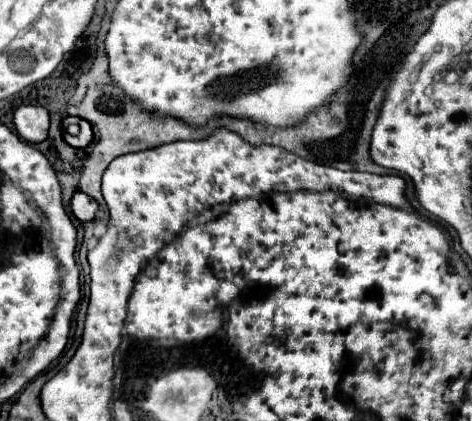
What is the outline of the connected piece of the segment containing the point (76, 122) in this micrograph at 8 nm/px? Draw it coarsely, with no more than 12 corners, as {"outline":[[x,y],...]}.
{"outline":[[77,116],[63,120],[63,138],[73,148],[87,148],[93,128]]}

